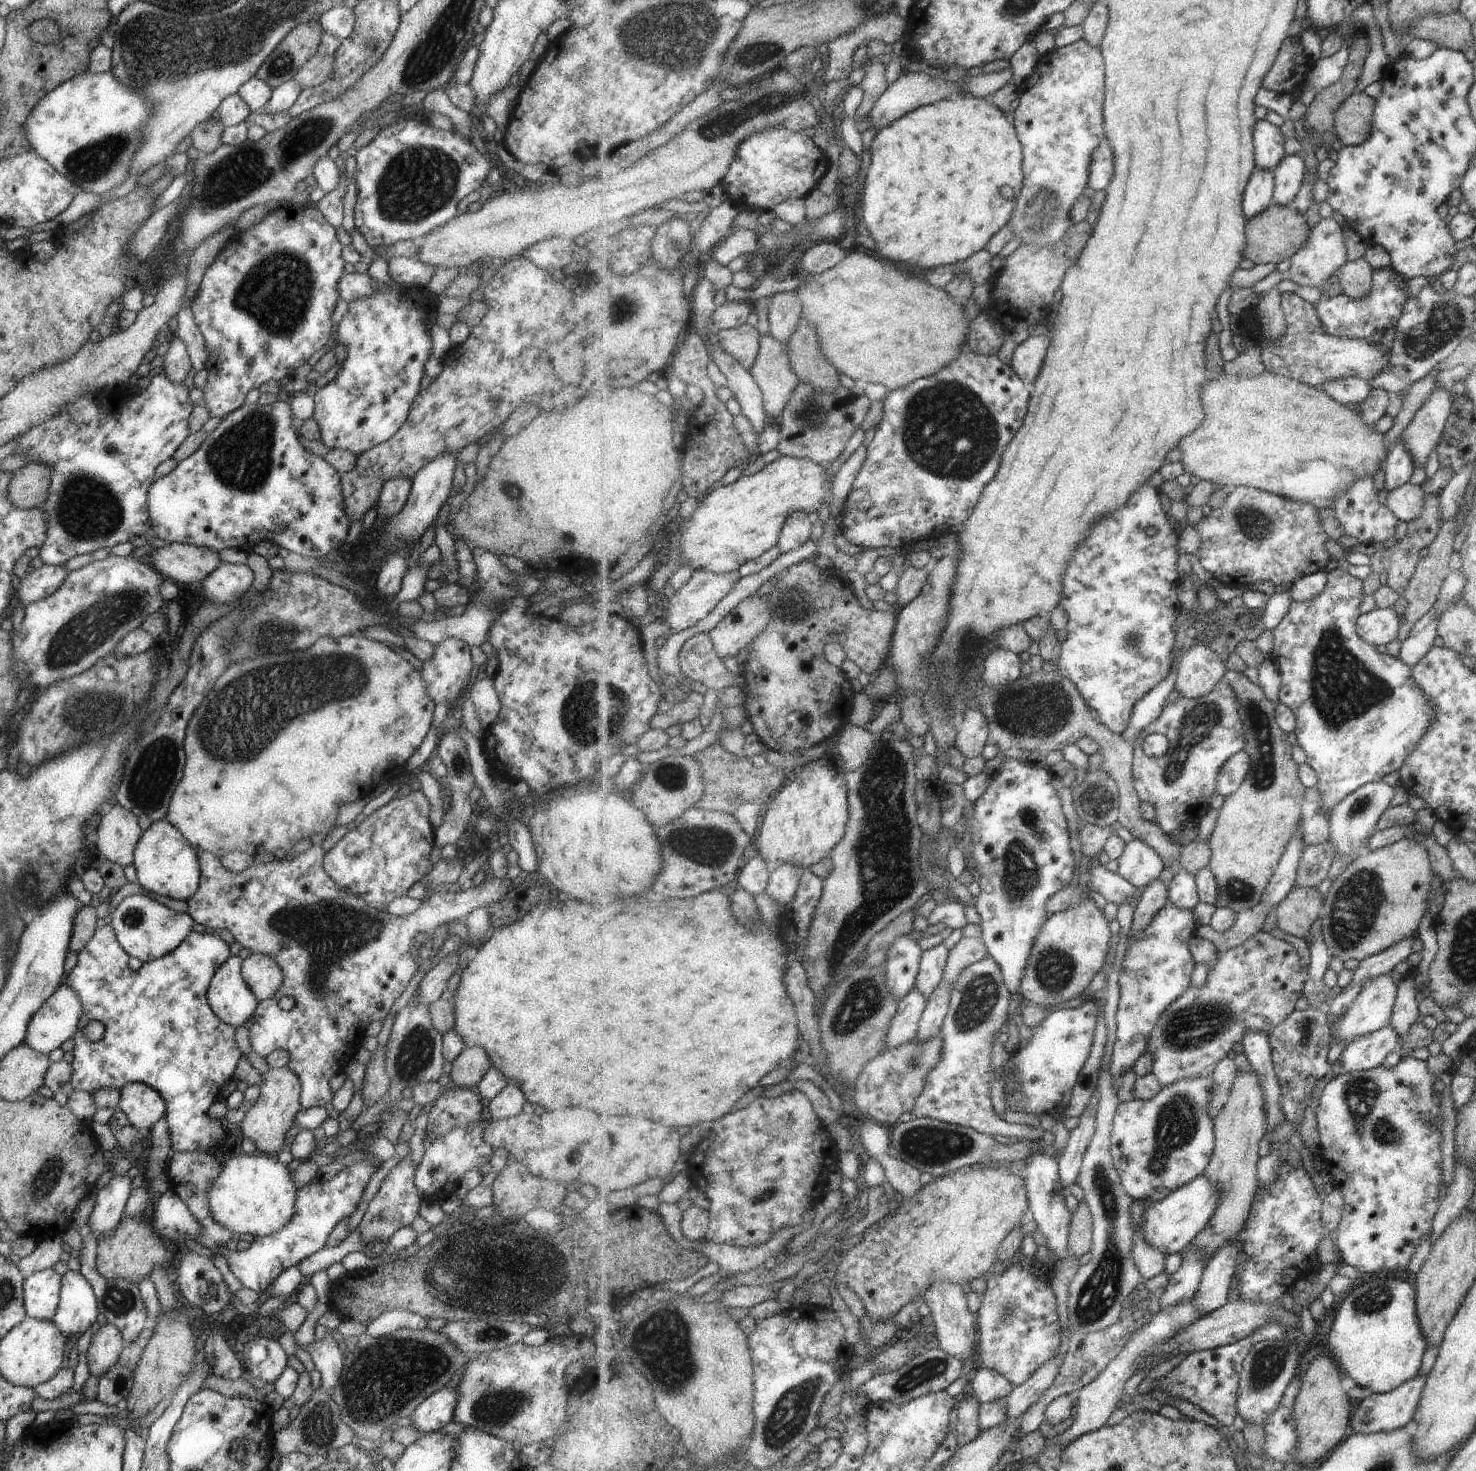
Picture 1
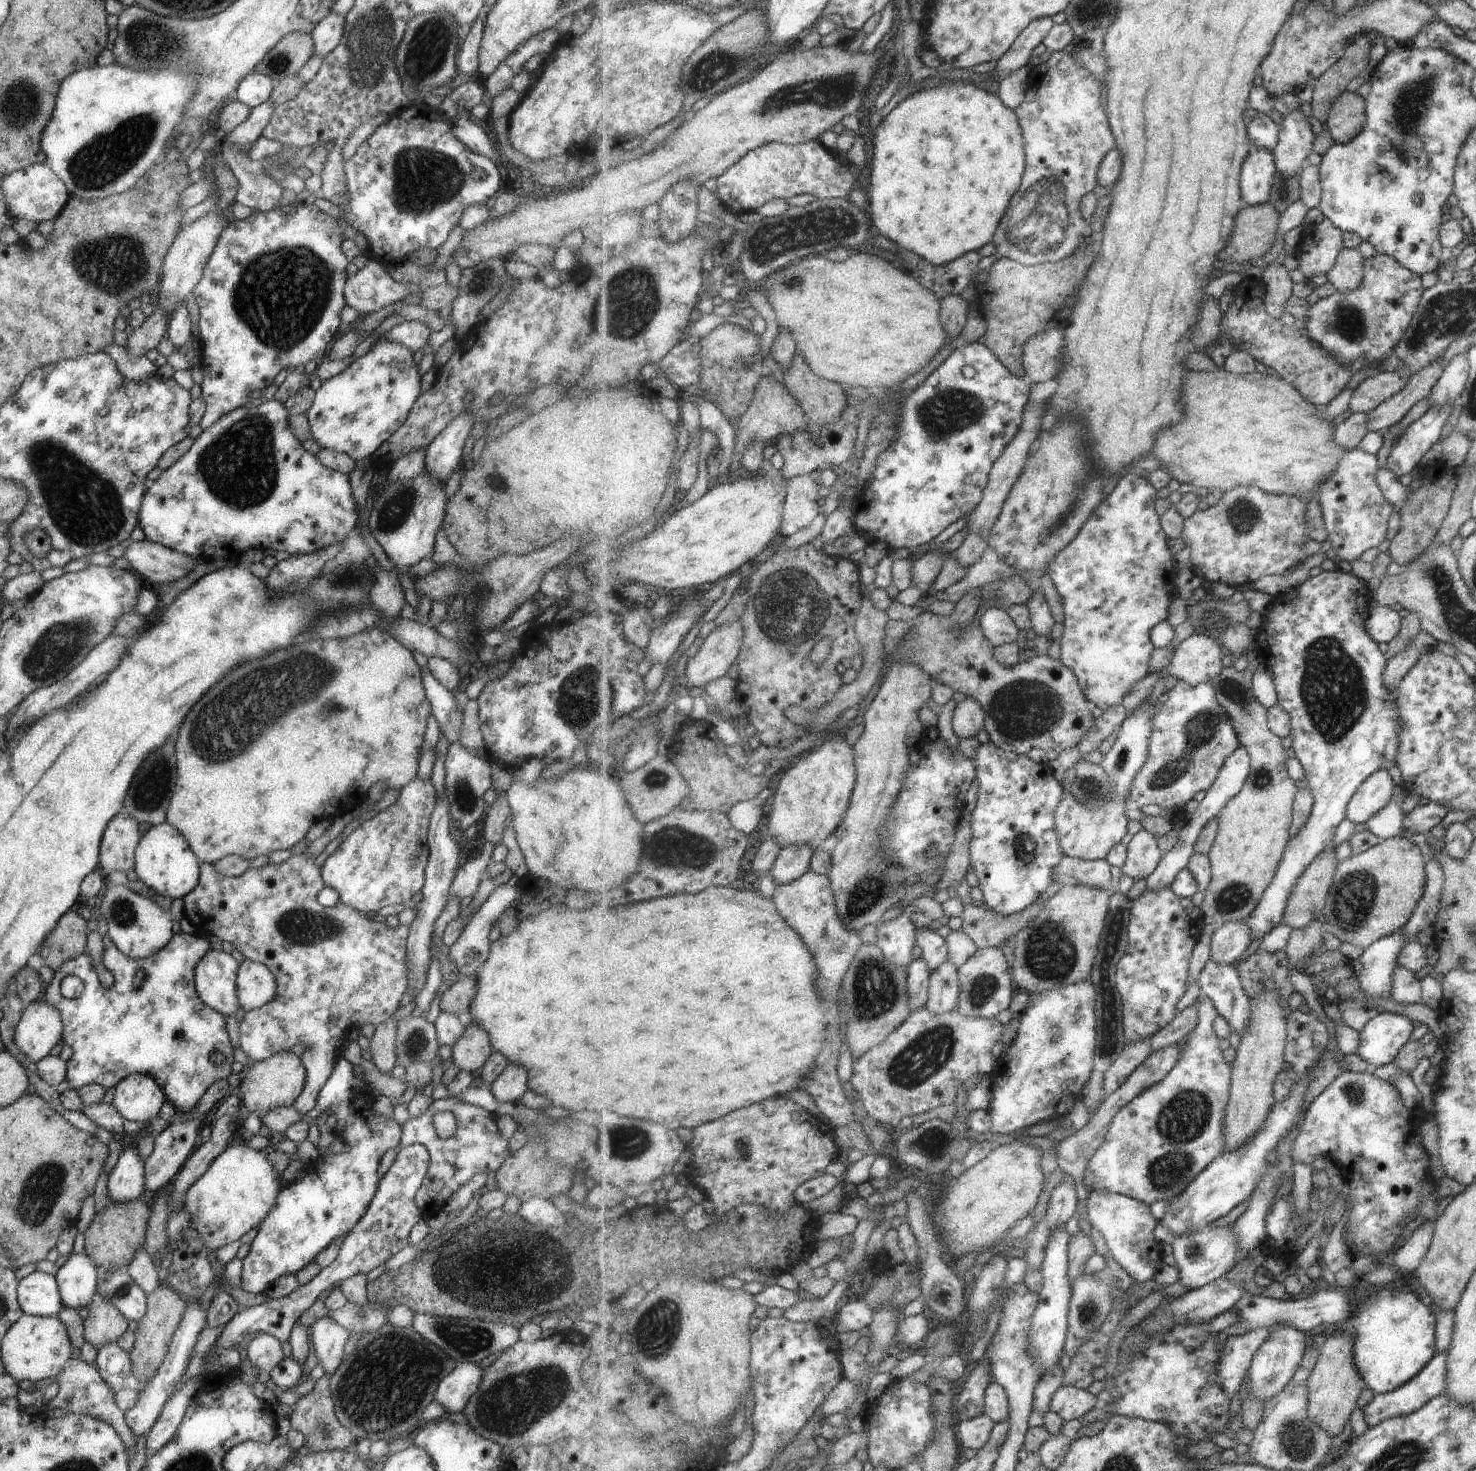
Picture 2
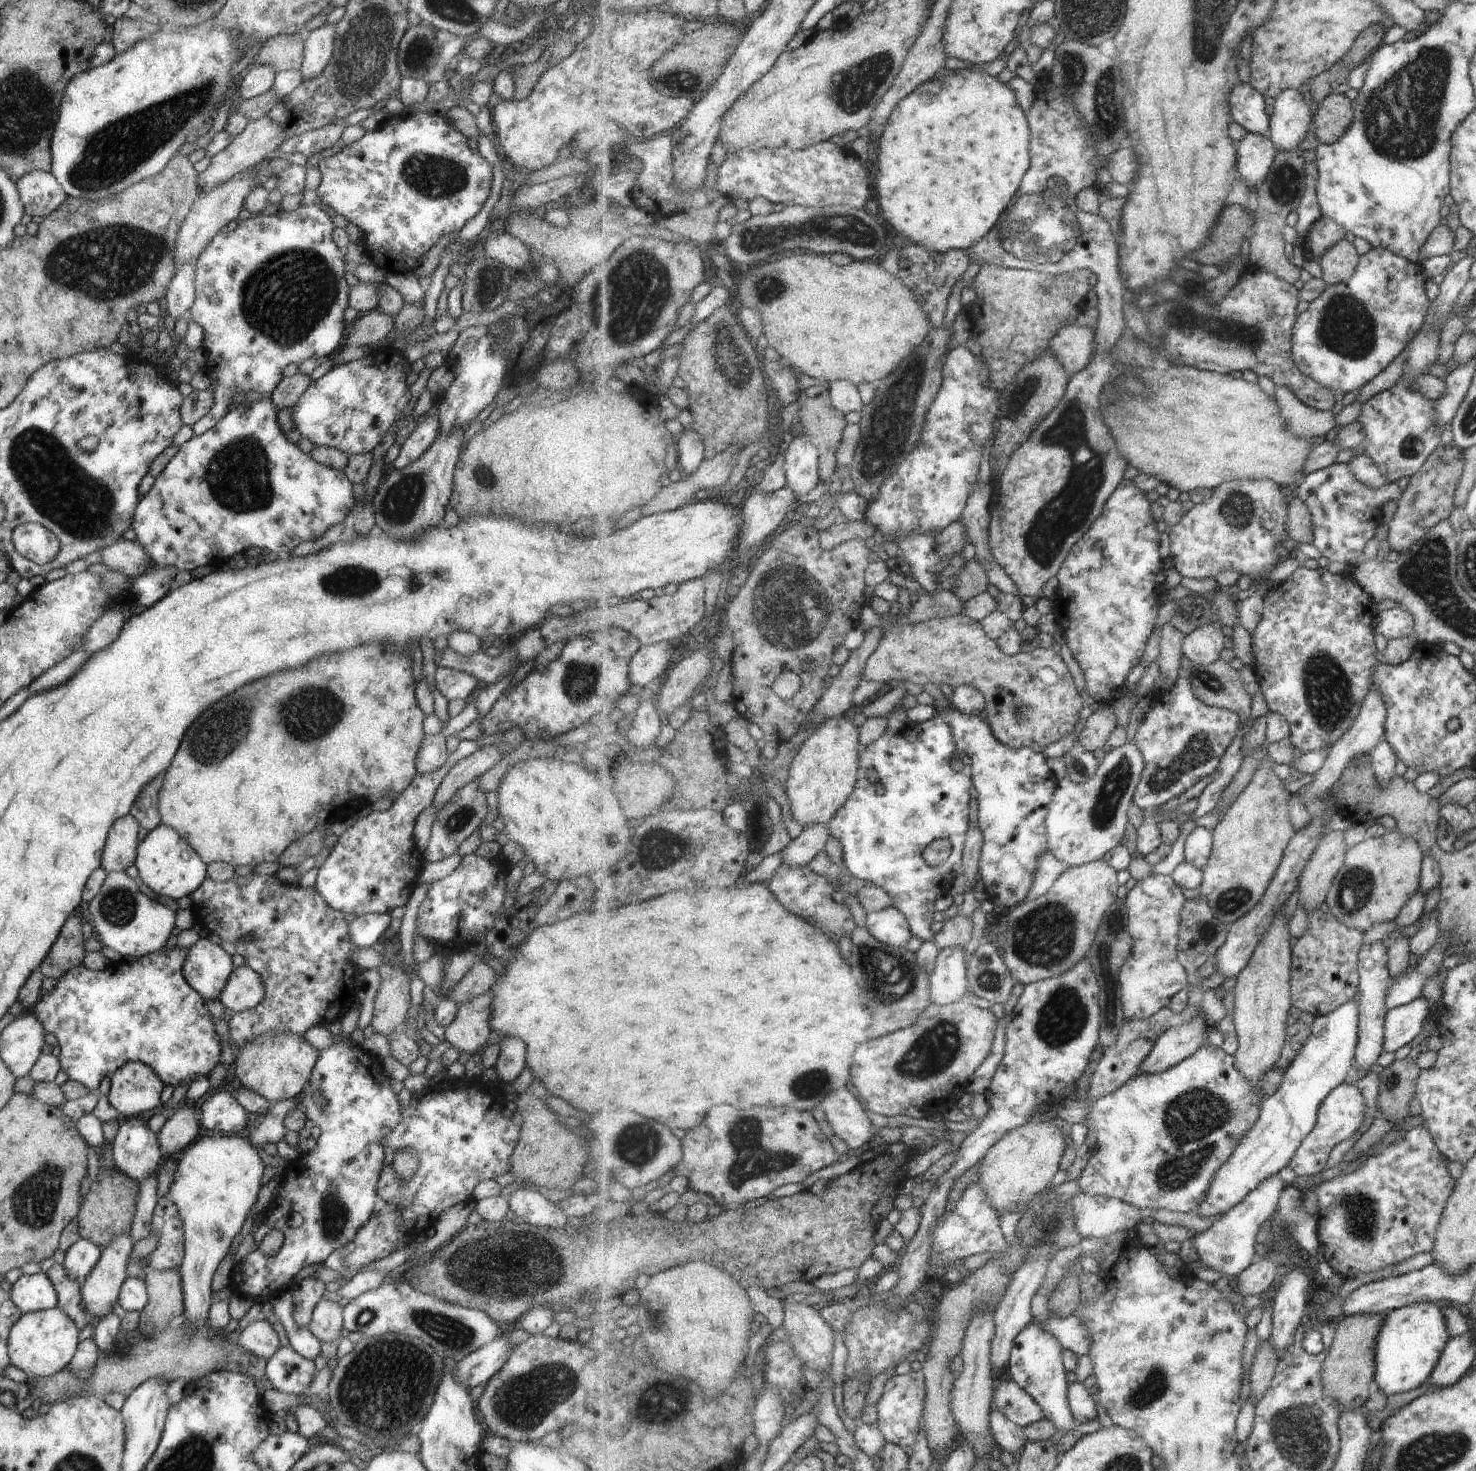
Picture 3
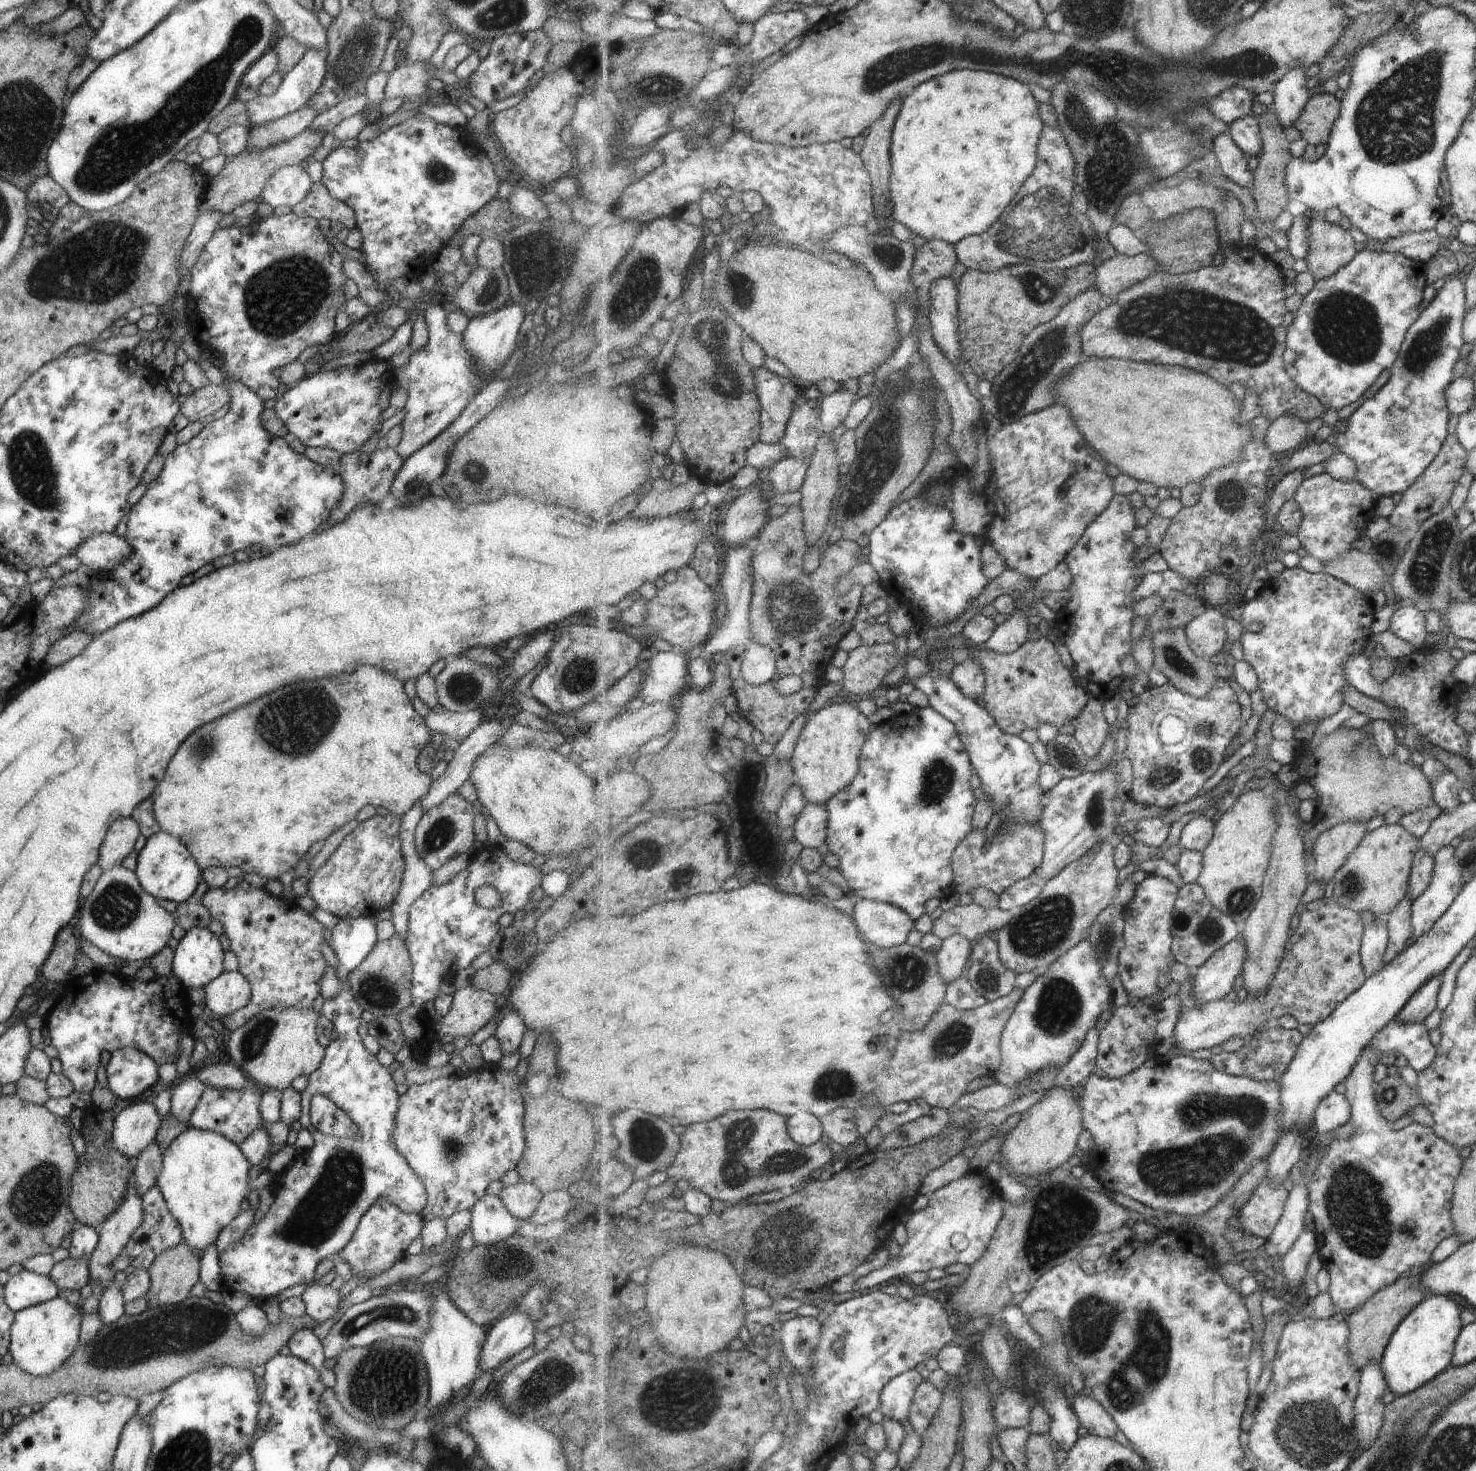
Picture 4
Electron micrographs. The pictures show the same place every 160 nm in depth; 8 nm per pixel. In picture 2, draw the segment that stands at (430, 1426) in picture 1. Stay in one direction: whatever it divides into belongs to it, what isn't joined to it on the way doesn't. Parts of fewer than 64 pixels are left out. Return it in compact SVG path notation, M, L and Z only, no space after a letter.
M457 1363L457 1368L439 1382L433 1399L445 1408L446 1414L462 1412L469 1398L477 1392L483 1372L483 1368L475 1365L478 1363Z

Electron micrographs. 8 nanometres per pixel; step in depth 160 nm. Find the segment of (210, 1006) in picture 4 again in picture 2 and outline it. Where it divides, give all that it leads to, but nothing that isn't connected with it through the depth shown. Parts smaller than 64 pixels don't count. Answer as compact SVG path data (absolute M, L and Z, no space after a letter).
M243 960L238 964L235 976L235 996L237 1006L243 1011L249 1011L264 1006L275 994L273 974L267 968Z

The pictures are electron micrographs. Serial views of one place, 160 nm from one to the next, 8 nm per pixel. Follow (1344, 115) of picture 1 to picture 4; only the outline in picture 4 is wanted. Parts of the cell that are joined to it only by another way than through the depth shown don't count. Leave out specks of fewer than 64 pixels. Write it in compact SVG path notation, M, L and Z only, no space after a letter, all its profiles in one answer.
M1322 92L1312 96L1295 127L1309 145L1328 145L1340 117L1341 101Z

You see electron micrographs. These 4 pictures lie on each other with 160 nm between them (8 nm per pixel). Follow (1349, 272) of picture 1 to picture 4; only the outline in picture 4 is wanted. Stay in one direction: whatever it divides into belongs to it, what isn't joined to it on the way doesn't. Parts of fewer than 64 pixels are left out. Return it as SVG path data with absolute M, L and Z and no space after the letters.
M1312 210L1309 222L1309 256L1303 258L1308 271L1317 282L1330 278L1337 270L1352 262L1359 253L1351 232L1332 224L1325 213Z

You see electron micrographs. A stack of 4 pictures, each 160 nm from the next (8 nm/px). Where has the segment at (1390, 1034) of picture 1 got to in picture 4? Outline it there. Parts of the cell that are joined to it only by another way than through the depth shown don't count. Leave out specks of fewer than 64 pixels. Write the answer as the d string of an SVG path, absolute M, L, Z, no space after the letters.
M1442 974L1429 978L1428 982L1420 987L1409 998L1404 1009L1395 1017L1399 1022L1424 1022L1425 1018L1436 1008L1436 995L1441 984Z

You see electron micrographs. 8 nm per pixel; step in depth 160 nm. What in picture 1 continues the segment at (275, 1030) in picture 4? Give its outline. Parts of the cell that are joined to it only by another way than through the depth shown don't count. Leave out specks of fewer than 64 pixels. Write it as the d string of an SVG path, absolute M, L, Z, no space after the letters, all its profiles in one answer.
M287 1066L271 1067L259 1082L260 1093L255 1102L245 1111L240 1123L237 1125L243 1138L255 1144L256 1152L274 1157L283 1148L285 1132L292 1126L295 1113L302 1107L298 1101L300 1095L300 1082L297 1075Z

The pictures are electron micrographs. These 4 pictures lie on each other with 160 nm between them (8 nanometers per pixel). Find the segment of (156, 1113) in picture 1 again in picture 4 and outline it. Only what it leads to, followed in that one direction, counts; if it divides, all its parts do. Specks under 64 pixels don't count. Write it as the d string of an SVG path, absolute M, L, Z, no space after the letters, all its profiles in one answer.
M123 1046L110 1055L105 1066L106 1085L115 1097L135 1098L157 1082L158 1065L149 1054L133 1046Z

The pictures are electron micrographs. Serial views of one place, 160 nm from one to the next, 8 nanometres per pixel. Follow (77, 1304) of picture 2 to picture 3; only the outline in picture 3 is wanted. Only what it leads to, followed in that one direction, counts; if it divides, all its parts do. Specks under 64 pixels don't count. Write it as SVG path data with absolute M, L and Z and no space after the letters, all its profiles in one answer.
M79 1238L64 1252L65 1258L62 1265L67 1276L81 1286L88 1272L99 1260L100 1249L87 1239Z

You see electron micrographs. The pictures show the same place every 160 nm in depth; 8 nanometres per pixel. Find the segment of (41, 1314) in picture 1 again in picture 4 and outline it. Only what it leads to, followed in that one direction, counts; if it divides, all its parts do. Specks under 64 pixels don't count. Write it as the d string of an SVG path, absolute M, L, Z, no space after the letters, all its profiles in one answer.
M20 1271L3 1284L5 1305L15 1313L23 1308L57 1296L58 1289L48 1276Z

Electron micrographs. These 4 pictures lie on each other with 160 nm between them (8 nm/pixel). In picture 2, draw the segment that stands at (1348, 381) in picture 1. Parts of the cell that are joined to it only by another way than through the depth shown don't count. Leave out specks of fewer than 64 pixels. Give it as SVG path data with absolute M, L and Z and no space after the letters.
M1381 372L1374 377L1366 378L1351 396L1351 414L1367 414L1384 404L1393 394L1403 390L1408 380L1397 374Z

